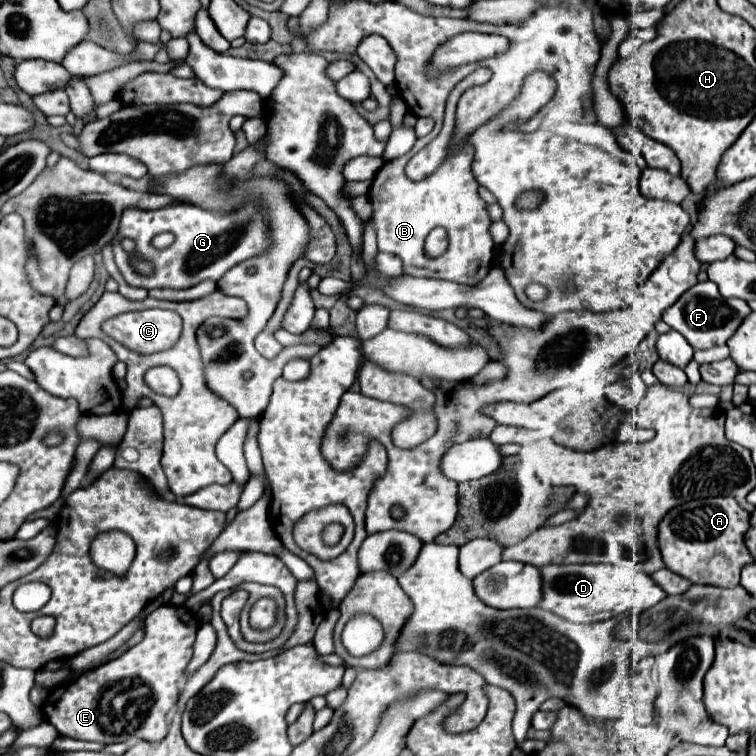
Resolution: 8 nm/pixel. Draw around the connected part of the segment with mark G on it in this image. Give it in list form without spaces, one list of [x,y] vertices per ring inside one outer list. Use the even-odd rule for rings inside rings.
[[[171,205],[159,211],[139,211],[127,209],[121,217],[119,227],[121,237],[129,237],[135,241],[135,257],[119,247],[119,239],[113,241],[112,250],[115,253],[115,263],[123,273],[125,281],[133,287],[151,289],[189,289],[197,283],[211,279],[219,281],[233,265],[245,261],[253,255],[259,255],[267,249],[267,219],[259,207],[245,205],[235,213],[211,213],[197,205]],[[171,231],[175,235],[175,243],[163,251],[151,247],[151,239],[157,233]],[[133,259],[143,259],[153,265],[153,273],[141,275],[133,267]]]

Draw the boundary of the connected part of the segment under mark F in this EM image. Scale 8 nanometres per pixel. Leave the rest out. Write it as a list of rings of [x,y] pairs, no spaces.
[[[705,281],[705,283],[693,285],[693,289],[683,293],[683,297],[679,297],[679,301],[671,305],[667,313],[663,313],[663,321],[671,329],[679,331],[693,349],[709,349],[715,345],[725,345],[727,339],[737,331],[737,327],[749,313],[751,313],[751,307],[747,305],[747,301],[727,299],[719,293],[715,283]]]

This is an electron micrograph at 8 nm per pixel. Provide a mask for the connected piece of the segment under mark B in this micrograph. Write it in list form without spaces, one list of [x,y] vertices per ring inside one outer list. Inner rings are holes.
[[[461,145],[461,149],[447,159],[431,177],[423,181],[409,181],[405,175],[405,165],[413,153],[407,153],[395,161],[385,163],[385,167],[373,179],[369,189],[369,201],[373,205],[371,221],[377,231],[377,245],[383,253],[393,253],[401,257],[403,271],[415,277],[449,279],[465,285],[477,285],[487,277],[493,239],[489,235],[491,219],[487,215],[487,205],[479,197],[479,183],[471,173],[473,147]],[[445,227],[449,247],[439,257],[425,255],[425,237],[431,229]]]

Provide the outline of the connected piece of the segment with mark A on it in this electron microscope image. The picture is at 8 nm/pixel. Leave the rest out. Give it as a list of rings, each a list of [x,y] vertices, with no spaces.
[[[733,497],[697,499],[671,509],[659,523],[657,543],[667,569],[687,577],[691,583],[735,587],[739,569],[753,561],[745,547],[745,531],[749,529],[749,513],[743,511]]]

